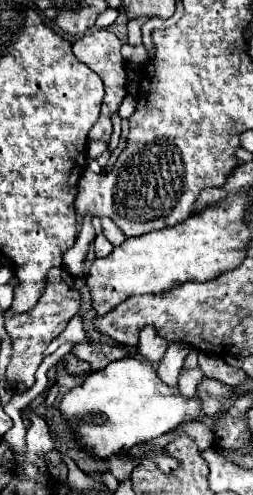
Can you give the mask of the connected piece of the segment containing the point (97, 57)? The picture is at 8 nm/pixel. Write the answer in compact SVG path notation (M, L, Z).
M95 29L95 31L89 31L85 35L81 35L75 43L73 43L73 53L77 55L79 61L83 61L85 65L89 65L105 83L105 99L103 99L103 107L101 107L101 115L97 119L97 123L91 127L88 138L91 141L103 141L103 143L109 143L111 139L111 133L113 133L113 125L111 125L111 117L113 113L119 109L121 101L125 99L127 95L127 71L125 71L125 61L119 53L121 49L121 41L115 33L107 31L107 29Z

